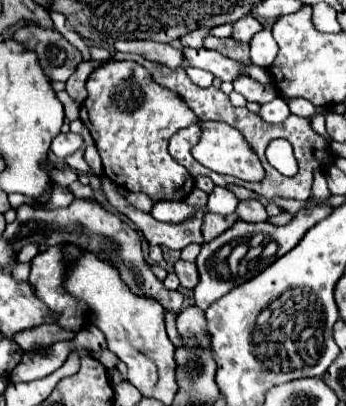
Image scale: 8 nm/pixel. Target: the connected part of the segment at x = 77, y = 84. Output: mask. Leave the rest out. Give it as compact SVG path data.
M82 62L82 64L76 68L76 72L68 78L68 82L66 82L66 92L68 92L70 98L76 100L78 104L82 104L87 98L88 93L84 84L86 84L90 72L92 72L96 66L100 66L100 62Z

